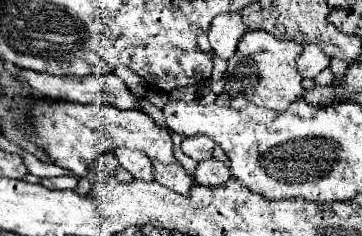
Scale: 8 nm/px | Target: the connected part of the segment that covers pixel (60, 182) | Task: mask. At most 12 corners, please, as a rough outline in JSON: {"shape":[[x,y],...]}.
{"shape":[[53,177],[41,181],[47,189],[75,189],[77,177]]}

